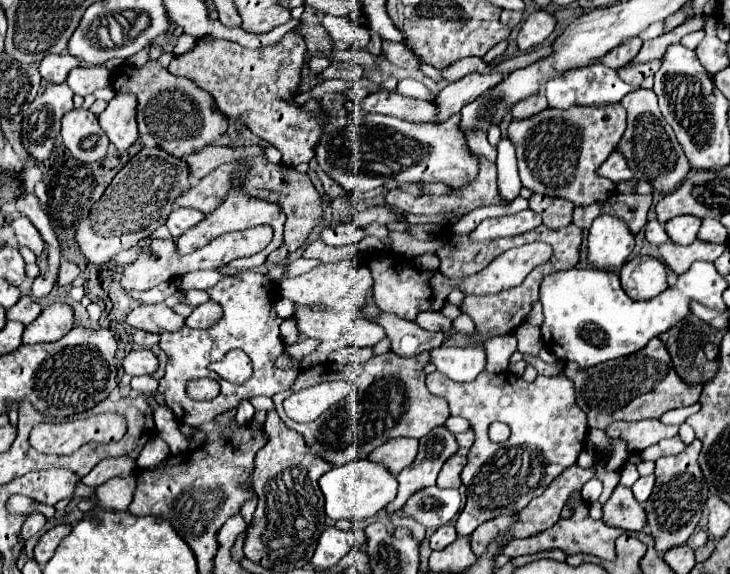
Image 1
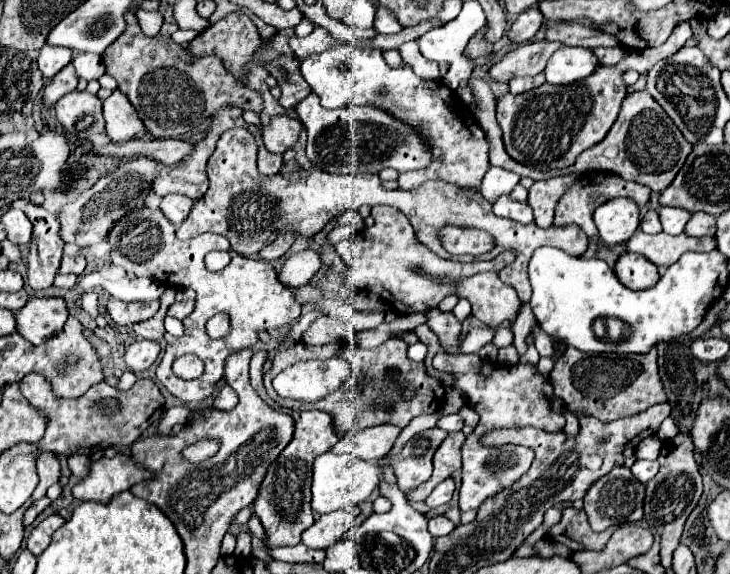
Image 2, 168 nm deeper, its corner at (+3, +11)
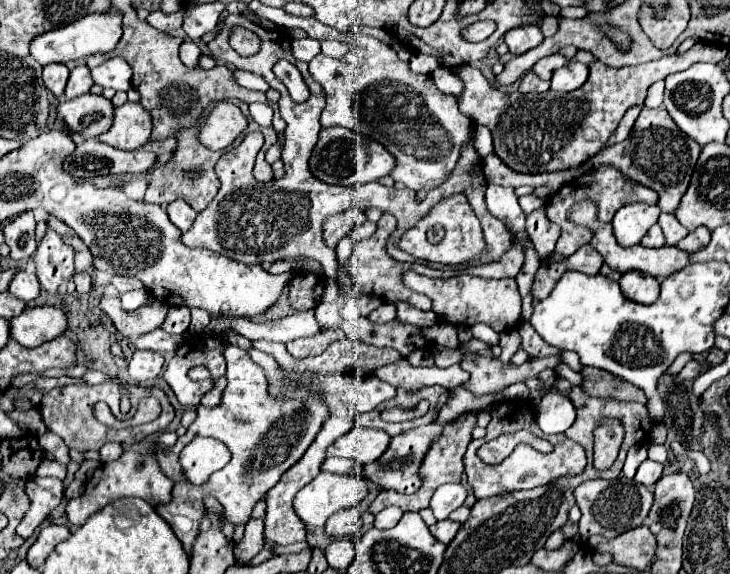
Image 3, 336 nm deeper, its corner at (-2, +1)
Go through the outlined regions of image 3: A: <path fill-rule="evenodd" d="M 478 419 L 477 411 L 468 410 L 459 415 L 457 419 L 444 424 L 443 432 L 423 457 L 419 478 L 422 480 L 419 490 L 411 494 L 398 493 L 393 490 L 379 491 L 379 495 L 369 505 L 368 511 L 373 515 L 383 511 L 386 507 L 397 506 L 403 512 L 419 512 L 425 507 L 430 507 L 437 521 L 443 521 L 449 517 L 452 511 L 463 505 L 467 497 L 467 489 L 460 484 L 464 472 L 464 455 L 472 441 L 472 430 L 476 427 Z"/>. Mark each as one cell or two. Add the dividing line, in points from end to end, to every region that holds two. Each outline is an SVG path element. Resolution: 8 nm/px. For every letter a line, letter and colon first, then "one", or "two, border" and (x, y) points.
A: two, border (459, 484), (445, 483), (440, 485), (430, 496), (429, 506)

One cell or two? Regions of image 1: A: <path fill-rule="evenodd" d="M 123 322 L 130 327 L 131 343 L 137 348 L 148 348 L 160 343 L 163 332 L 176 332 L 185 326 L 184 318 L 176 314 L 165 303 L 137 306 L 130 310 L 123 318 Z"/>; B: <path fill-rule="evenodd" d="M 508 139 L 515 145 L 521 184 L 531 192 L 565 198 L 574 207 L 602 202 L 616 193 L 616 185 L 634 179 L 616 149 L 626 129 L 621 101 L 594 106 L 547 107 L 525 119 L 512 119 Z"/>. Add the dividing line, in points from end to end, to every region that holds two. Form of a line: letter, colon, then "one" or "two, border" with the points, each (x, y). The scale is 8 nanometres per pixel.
A: two, border (133, 331), (138, 329), (160, 334)
B: two, border (616, 149), (596, 170), (600, 175), (612, 180), (616, 184)

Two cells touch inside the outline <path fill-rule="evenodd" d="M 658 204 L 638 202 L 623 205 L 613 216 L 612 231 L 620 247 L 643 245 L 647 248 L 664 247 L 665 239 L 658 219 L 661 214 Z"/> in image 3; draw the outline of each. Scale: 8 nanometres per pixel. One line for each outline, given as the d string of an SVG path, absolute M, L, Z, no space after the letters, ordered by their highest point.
M638 202L623 205L613 216L612 231L620 247L640 244L651 226L658 224L661 214L658 204Z
M658 224L651 226L647 234L641 239L640 245L647 248L664 247L665 239L661 227Z

